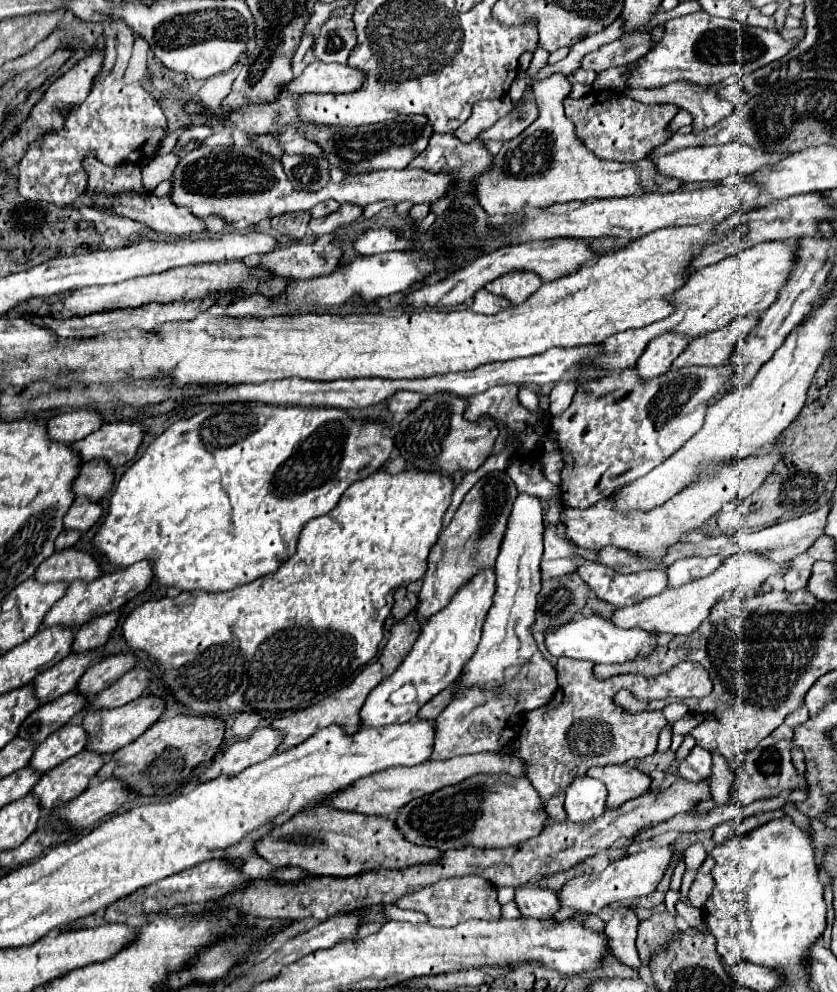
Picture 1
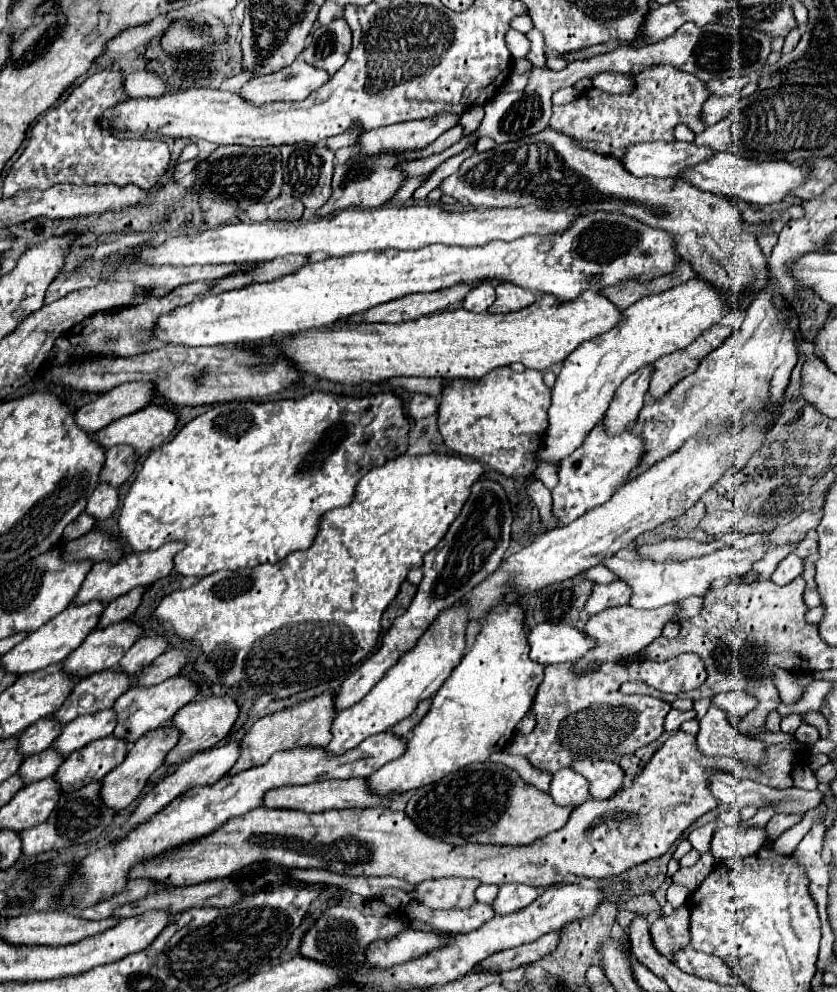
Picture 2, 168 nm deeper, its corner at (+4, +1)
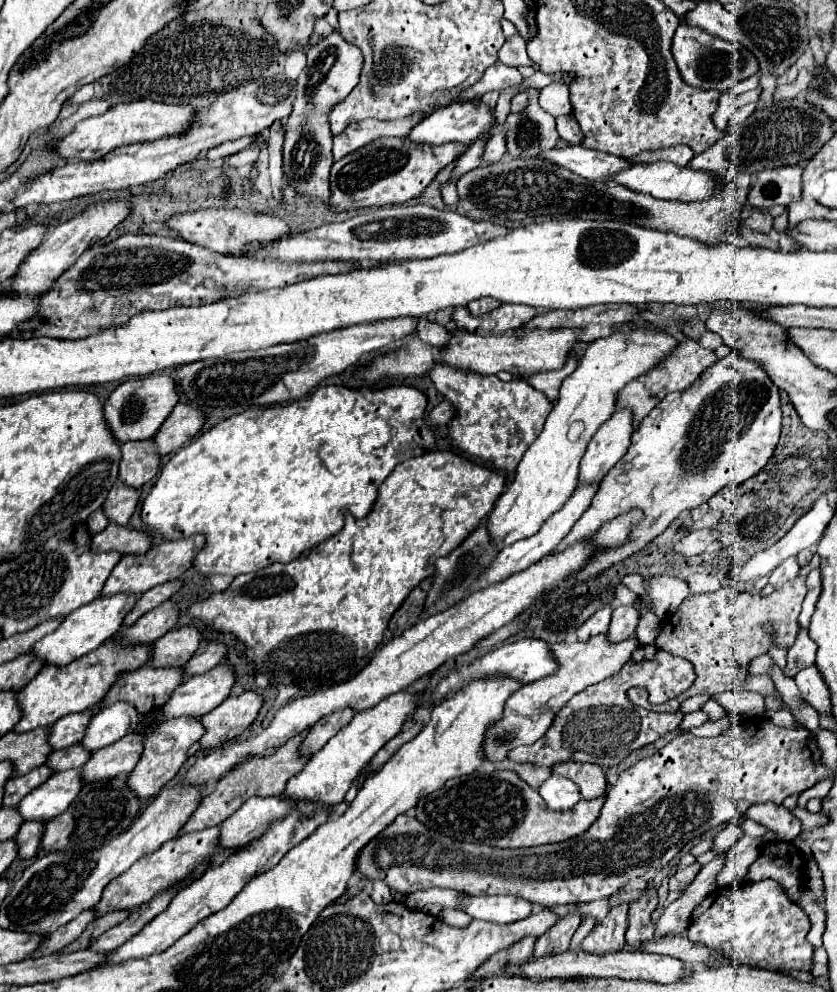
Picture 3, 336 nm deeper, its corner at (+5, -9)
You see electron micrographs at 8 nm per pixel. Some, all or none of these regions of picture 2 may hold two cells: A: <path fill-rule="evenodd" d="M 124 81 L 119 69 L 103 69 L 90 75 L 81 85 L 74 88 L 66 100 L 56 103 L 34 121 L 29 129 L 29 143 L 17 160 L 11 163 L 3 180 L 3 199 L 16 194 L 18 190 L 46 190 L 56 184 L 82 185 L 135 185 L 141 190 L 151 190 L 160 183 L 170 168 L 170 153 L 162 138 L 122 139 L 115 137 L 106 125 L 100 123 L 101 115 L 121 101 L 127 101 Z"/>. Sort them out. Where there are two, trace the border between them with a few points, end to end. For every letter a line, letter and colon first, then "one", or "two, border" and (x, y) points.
A: one

